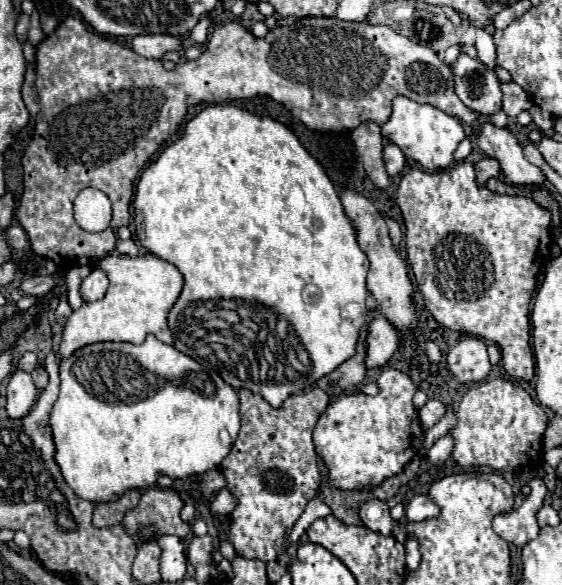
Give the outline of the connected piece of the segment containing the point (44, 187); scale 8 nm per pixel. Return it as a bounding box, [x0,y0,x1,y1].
[17,18,545,270]

